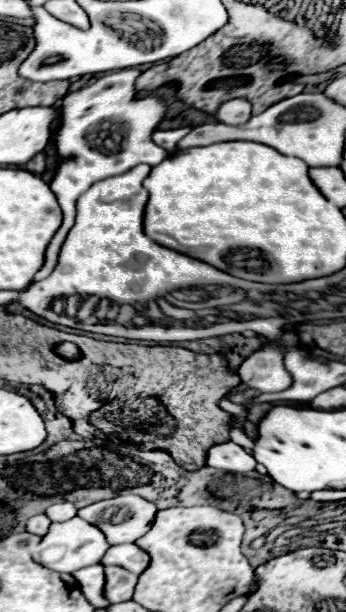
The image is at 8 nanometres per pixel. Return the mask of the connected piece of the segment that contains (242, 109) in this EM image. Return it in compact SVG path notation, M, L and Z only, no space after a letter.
M236 98L230 102L224 102L218 110L218 120L226 124L246 124L252 118L252 104L244 98Z

